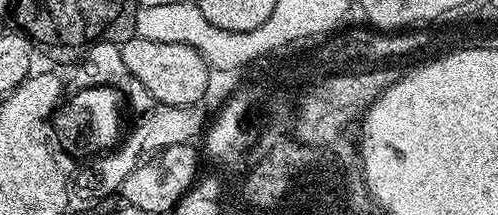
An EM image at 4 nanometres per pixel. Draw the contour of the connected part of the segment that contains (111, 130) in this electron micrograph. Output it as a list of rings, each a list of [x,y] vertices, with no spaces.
[[[112,85],[80,88],[76,92],[57,105],[50,123],[57,147],[62,152],[64,150],[76,158],[86,160],[109,151],[119,143],[123,129],[124,97]]]

